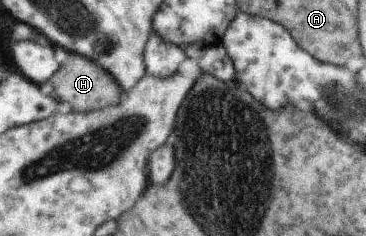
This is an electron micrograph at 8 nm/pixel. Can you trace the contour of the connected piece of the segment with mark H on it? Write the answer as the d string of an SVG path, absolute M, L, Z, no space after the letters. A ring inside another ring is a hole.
M71 54L69 66L61 66L59 72L53 76L55 92L63 102L71 102L77 112L89 112L89 110L99 110L119 103L121 98L121 88L117 79L107 70L103 70L99 64L83 58L81 54Z

